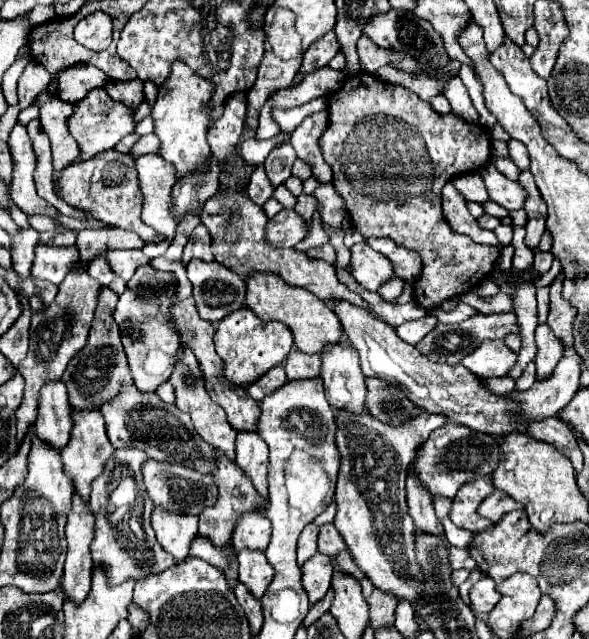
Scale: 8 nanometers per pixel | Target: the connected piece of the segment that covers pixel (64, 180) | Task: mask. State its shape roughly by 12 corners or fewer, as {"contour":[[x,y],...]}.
{"contour":[[129,154],[67,166],[61,198],[145,242],[143,194]]}

